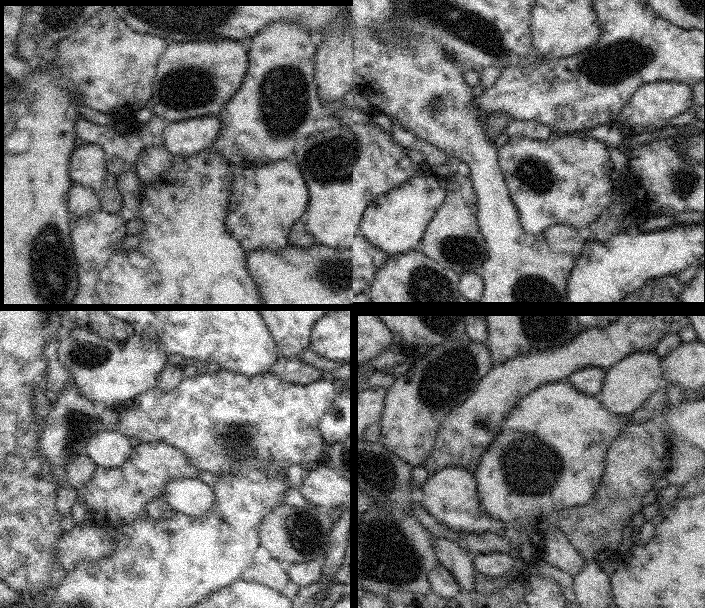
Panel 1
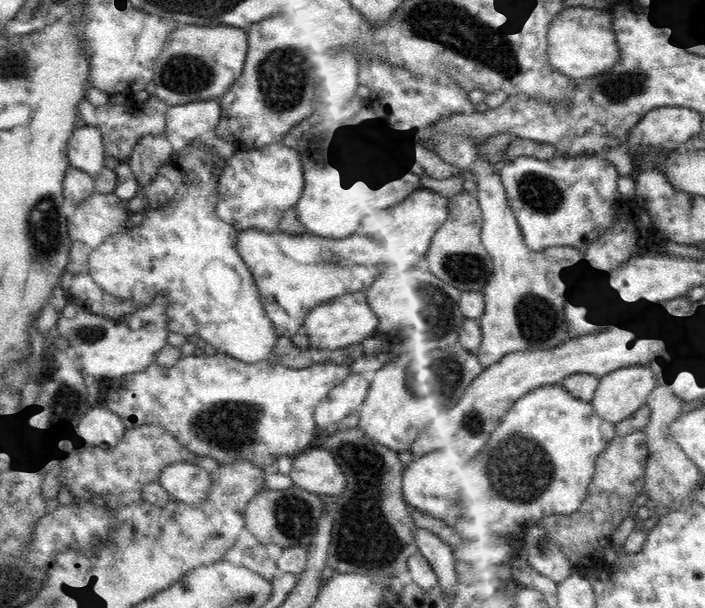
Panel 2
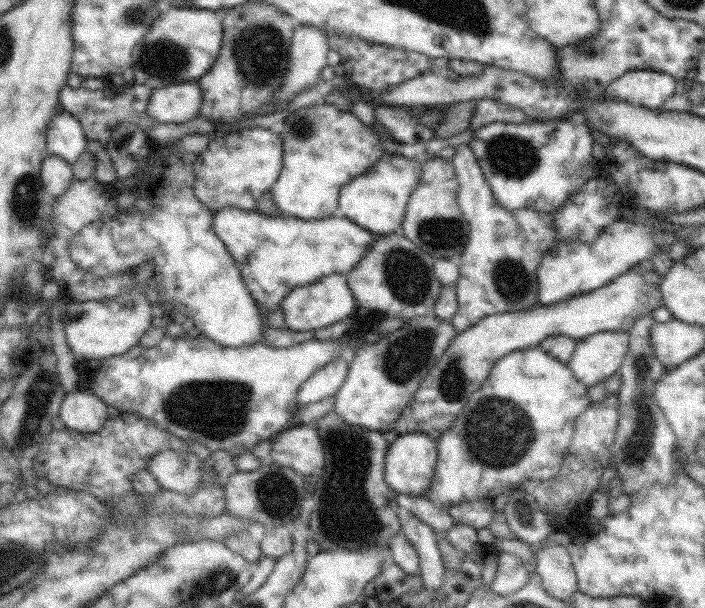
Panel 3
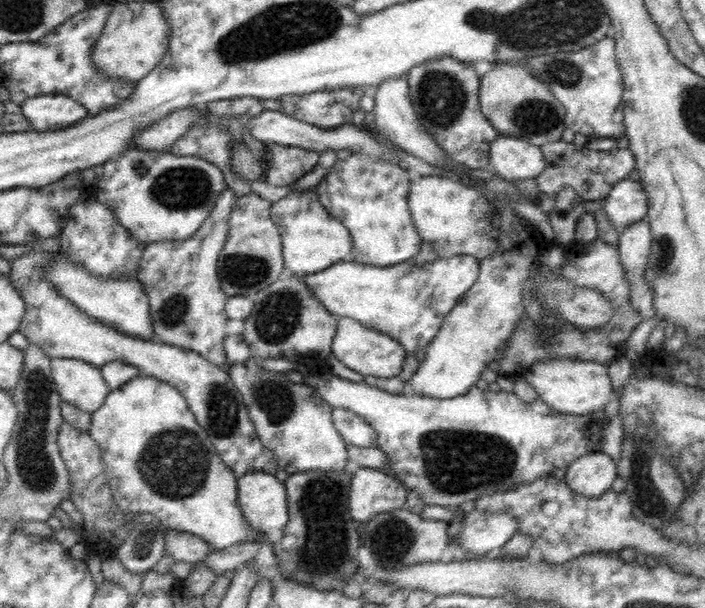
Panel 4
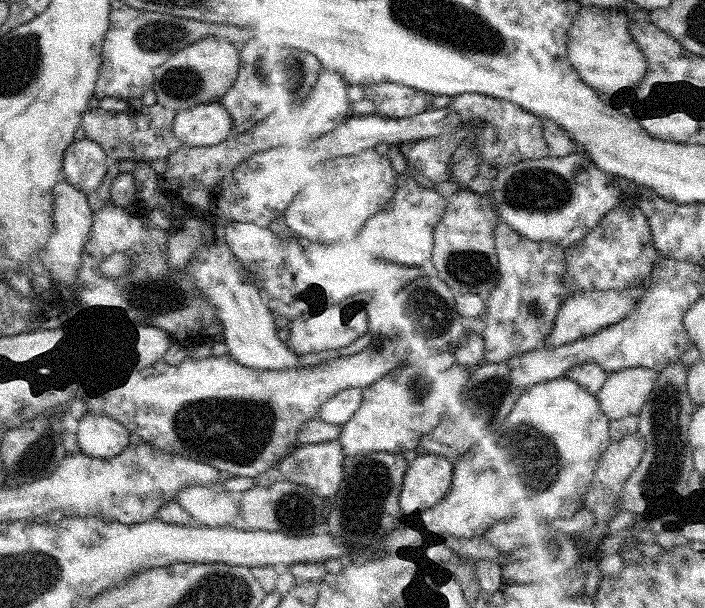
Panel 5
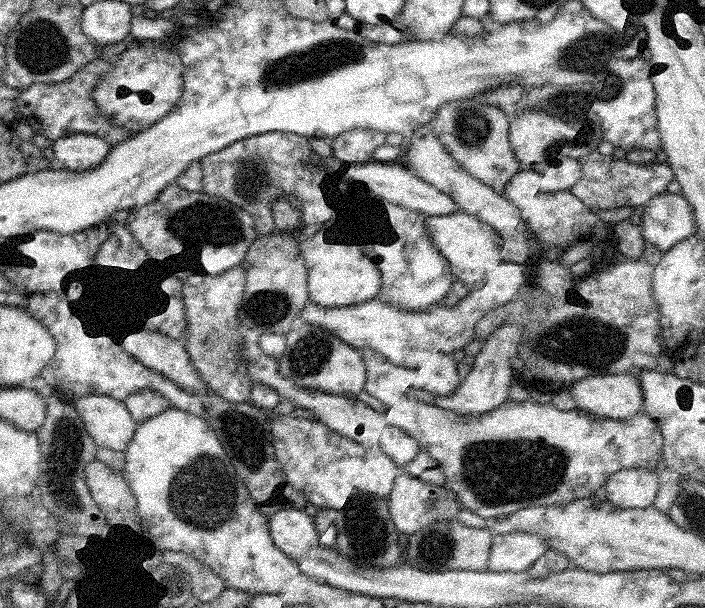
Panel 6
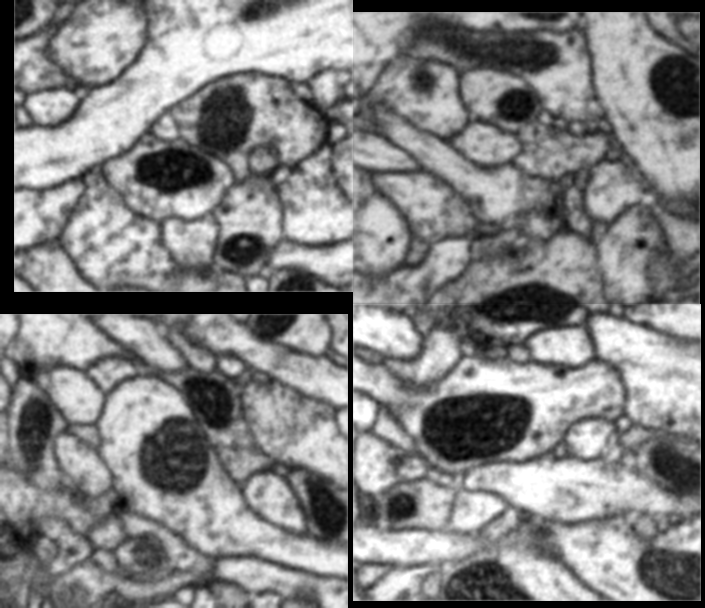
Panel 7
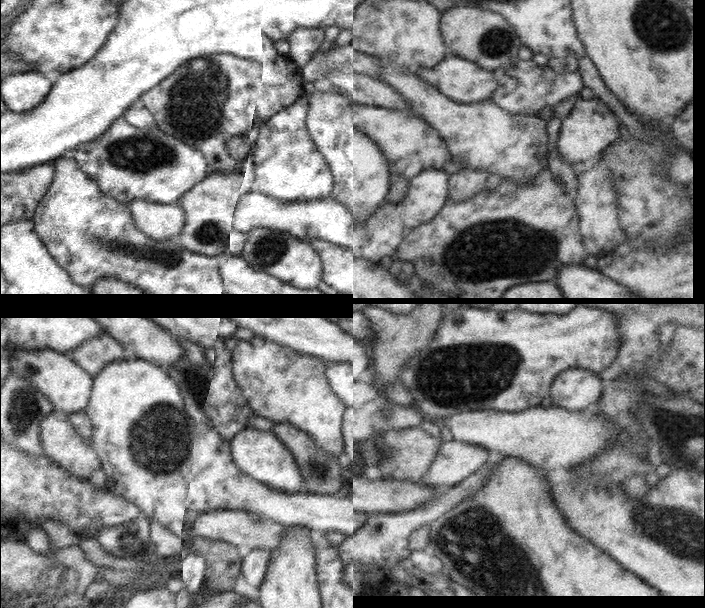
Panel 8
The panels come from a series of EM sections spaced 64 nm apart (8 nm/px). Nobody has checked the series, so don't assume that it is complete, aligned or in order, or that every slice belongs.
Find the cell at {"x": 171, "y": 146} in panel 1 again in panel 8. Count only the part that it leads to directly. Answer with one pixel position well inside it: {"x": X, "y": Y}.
{"x": 459, "y": 79}

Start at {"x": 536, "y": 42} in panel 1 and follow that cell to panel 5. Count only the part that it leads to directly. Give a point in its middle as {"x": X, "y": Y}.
{"x": 599, "y": 47}

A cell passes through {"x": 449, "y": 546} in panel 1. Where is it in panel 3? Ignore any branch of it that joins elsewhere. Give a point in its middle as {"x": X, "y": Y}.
{"x": 432, "y": 572}

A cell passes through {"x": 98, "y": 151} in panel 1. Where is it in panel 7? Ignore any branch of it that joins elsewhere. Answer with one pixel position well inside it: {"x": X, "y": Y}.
{"x": 613, "y": 188}

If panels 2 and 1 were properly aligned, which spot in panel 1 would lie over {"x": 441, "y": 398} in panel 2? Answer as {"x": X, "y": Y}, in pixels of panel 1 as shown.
{"x": 454, "y": 395}

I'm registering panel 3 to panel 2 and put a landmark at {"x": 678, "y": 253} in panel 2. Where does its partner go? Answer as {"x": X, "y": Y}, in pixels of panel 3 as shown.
{"x": 653, "y": 216}

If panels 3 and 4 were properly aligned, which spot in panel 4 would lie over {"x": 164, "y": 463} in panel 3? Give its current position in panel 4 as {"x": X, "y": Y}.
{"x": 508, "y": 517}

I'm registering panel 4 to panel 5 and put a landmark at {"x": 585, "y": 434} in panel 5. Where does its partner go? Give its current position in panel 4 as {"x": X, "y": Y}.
{"x": 115, "y": 428}

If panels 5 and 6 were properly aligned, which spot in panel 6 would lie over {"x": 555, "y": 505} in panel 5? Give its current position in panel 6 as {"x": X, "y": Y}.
{"x": 172, "y": 539}

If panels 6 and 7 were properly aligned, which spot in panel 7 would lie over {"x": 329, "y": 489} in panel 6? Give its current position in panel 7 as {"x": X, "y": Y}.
{"x": 301, "y": 449}

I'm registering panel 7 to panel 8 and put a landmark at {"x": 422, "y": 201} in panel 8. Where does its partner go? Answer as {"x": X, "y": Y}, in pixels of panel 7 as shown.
{"x": 443, "y": 267}

